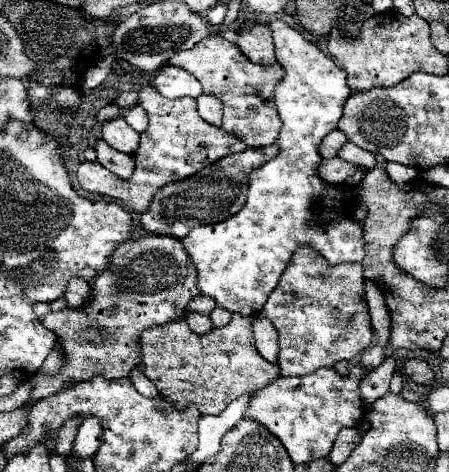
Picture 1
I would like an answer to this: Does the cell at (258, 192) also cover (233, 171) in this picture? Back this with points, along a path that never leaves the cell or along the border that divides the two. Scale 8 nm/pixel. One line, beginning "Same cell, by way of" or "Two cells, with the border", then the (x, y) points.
Two cells, with the border (186, 236), (189, 235), (189, 232), (194, 227), (223, 222), (223, 220), (228, 220), (241, 210), (247, 199), (249, 174)

